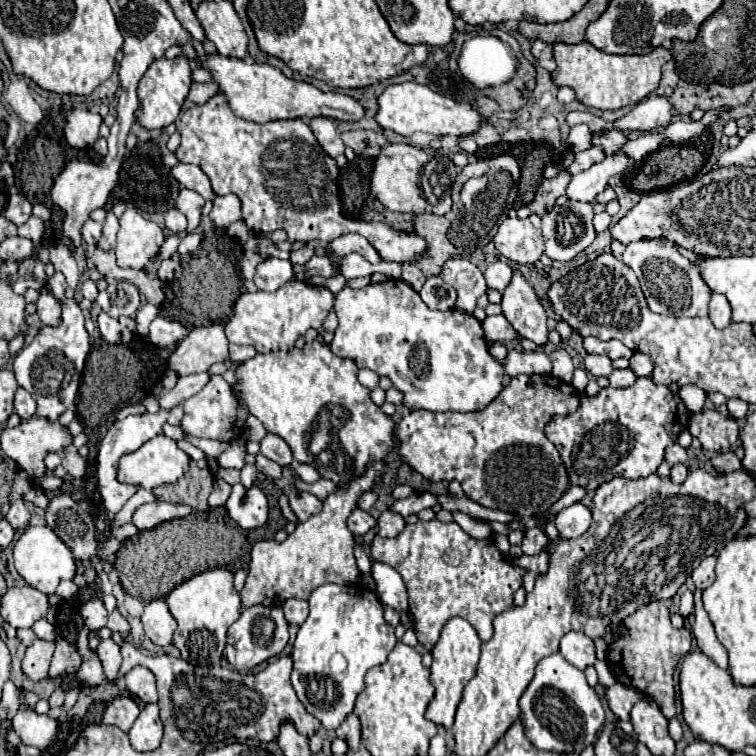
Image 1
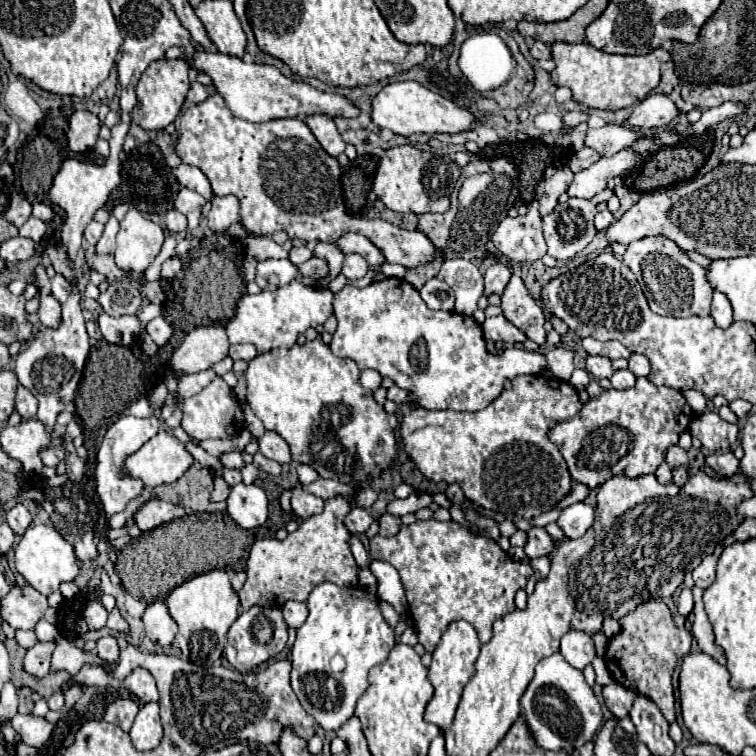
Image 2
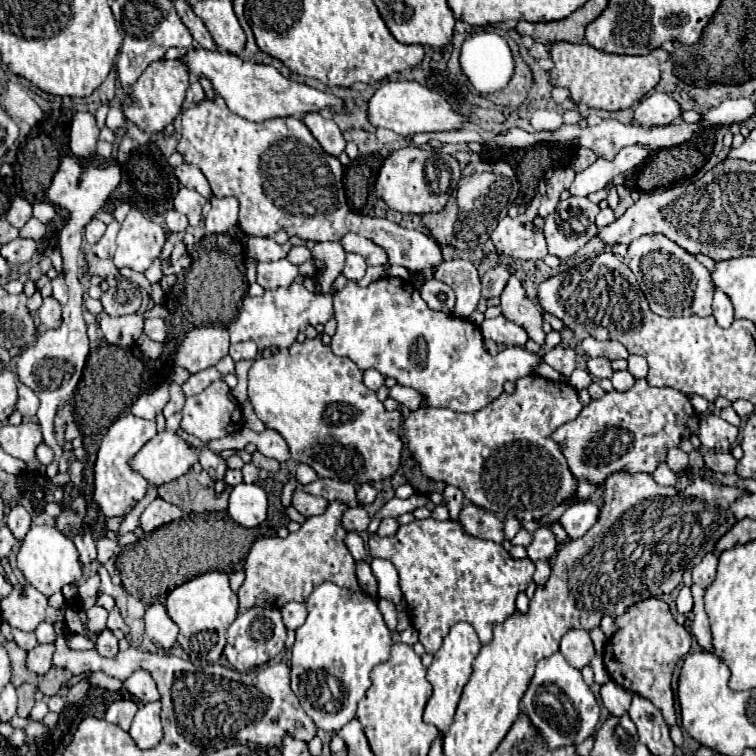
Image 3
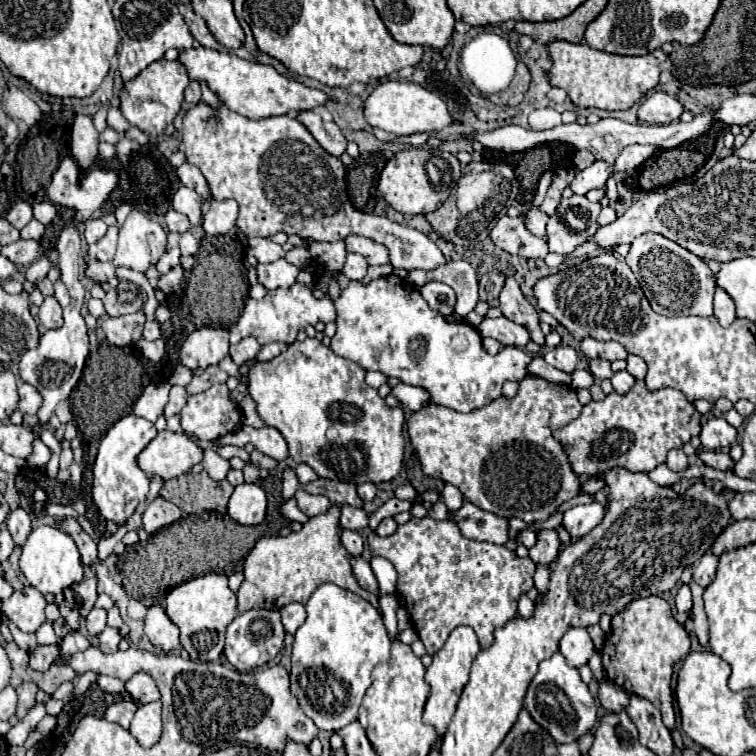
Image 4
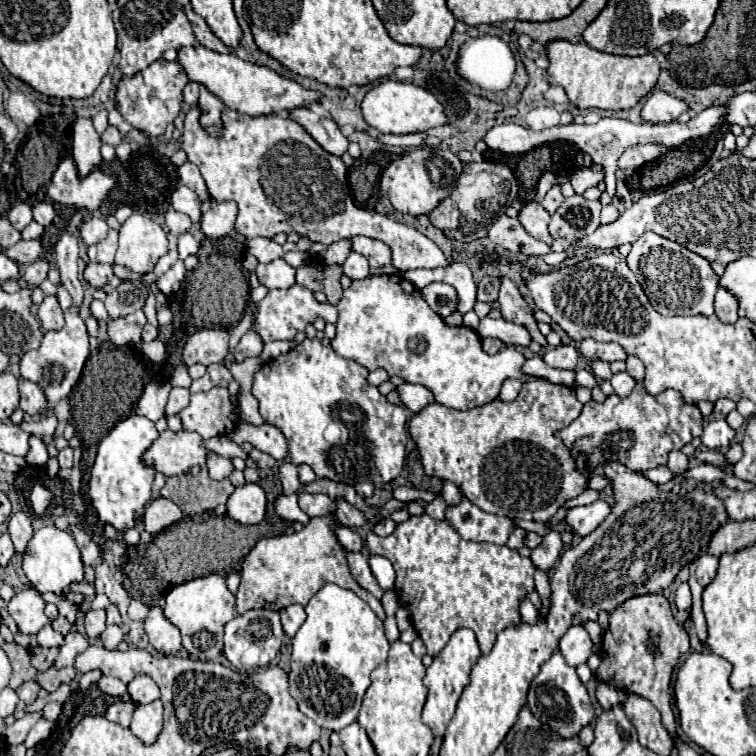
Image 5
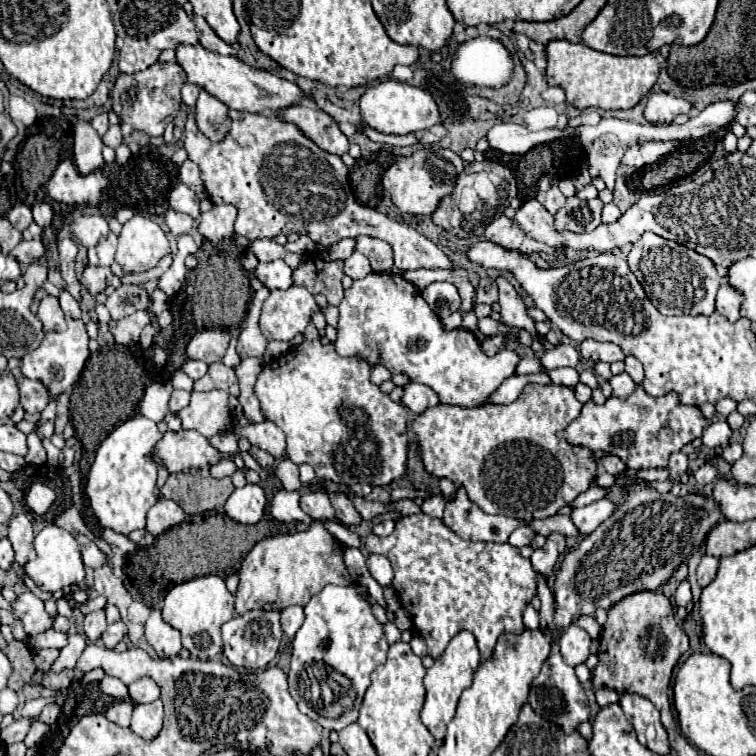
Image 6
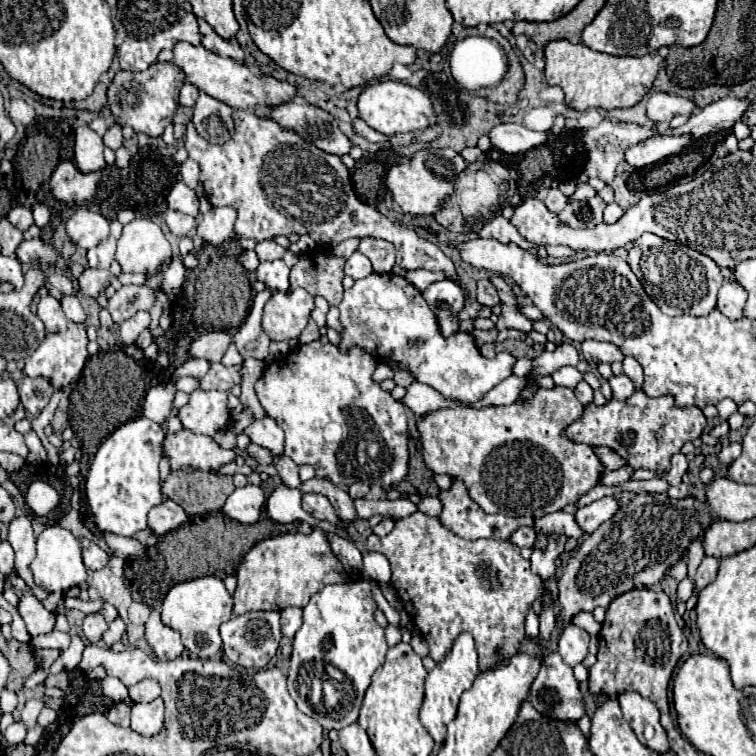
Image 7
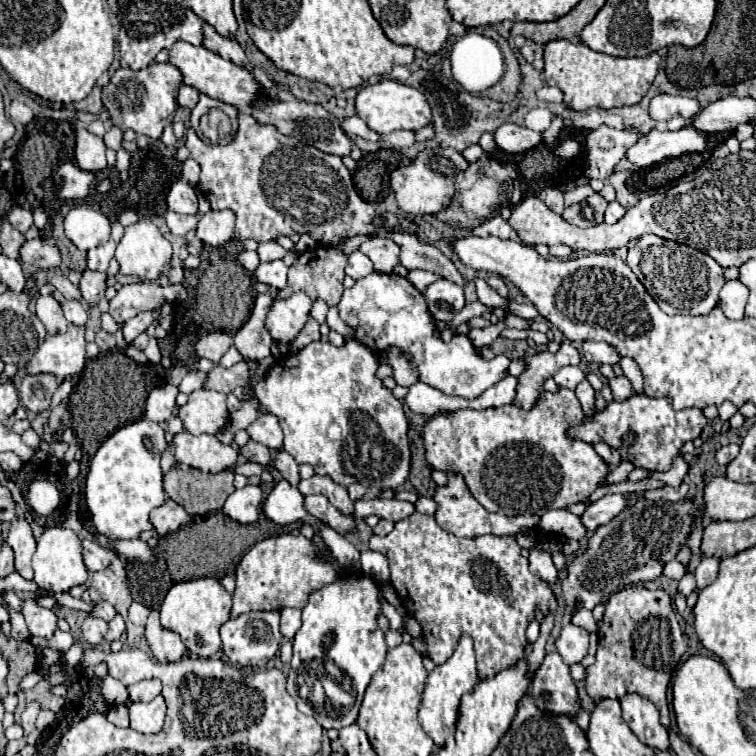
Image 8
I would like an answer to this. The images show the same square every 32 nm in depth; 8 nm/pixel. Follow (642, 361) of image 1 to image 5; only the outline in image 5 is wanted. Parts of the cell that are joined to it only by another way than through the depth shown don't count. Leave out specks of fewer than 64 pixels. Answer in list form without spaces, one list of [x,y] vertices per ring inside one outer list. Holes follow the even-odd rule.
[[[628,356],[626,358],[626,372],[634,378],[634,380],[642,380],[644,378],[644,362],[640,358],[634,358],[634,356]]]

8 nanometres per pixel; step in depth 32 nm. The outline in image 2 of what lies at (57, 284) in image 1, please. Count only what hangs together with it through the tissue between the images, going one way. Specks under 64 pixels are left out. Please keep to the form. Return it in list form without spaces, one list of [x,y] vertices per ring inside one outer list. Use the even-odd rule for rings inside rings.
[[[56,274],[50,282],[52,282],[52,296],[54,296],[58,302],[66,302],[66,298],[68,298],[68,292],[66,292],[68,282],[66,282],[66,278],[64,278],[62,274]]]

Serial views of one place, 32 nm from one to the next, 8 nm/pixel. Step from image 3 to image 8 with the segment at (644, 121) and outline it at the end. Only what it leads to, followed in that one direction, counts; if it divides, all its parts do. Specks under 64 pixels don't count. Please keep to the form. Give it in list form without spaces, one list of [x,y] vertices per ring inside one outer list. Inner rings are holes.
[[[656,94],[648,106],[650,118],[656,122],[668,122],[674,116],[684,116],[686,120],[690,120],[698,110],[700,104],[694,98],[672,96],[672,94]]]

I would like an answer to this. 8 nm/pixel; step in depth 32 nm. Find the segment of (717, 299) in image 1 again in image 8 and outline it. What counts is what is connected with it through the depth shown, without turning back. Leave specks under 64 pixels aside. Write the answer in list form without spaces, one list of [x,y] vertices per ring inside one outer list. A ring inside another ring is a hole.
[[[728,280],[720,290],[718,306],[730,320],[744,318],[744,306],[748,300],[748,288],[738,280]]]

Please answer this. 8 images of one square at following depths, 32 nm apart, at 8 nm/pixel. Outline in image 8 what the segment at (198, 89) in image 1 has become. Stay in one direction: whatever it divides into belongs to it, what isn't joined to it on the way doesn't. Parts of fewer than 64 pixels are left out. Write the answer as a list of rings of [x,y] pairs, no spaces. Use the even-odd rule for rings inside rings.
[[[182,84],[182,86],[180,86],[180,94],[178,94],[178,104],[180,104],[180,106],[194,108],[196,102],[198,102],[198,94],[200,94],[200,92],[198,92],[196,88]]]

